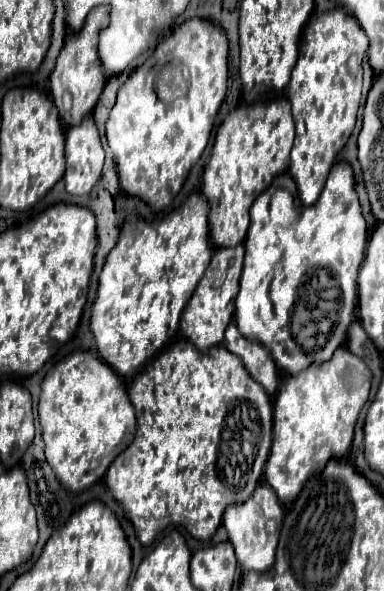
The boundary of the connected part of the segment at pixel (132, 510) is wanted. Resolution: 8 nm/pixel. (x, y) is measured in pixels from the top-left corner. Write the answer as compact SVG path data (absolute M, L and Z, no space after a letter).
M178 341L144 365L128 395L136 409L138 433L134 443L110 465L108 491L124 507L142 545L150 545L170 525L184 525L194 539L208 541L222 523L226 507L252 497L262 479L272 445L272 403L266 391L224 345L202 353L186 341Z

